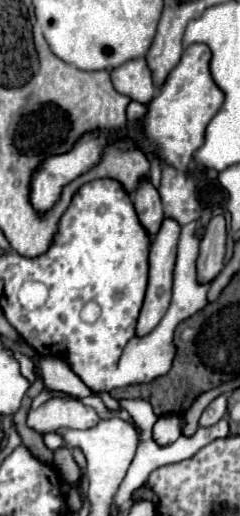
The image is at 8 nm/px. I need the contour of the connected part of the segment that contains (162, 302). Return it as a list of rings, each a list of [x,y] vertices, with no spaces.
[[[165,218],[159,234],[153,236],[151,254],[149,254],[149,286],[147,286],[145,302],[143,302],[143,308],[141,308],[141,314],[139,314],[139,322],[137,322],[137,336],[139,338],[143,338],[149,332],[153,332],[157,328],[157,324],[161,322],[161,318],[165,316],[167,308],[169,308],[169,302],[171,302],[171,280],[173,280],[173,266],[175,266],[179,230],[181,230],[181,226],[175,220]]]

